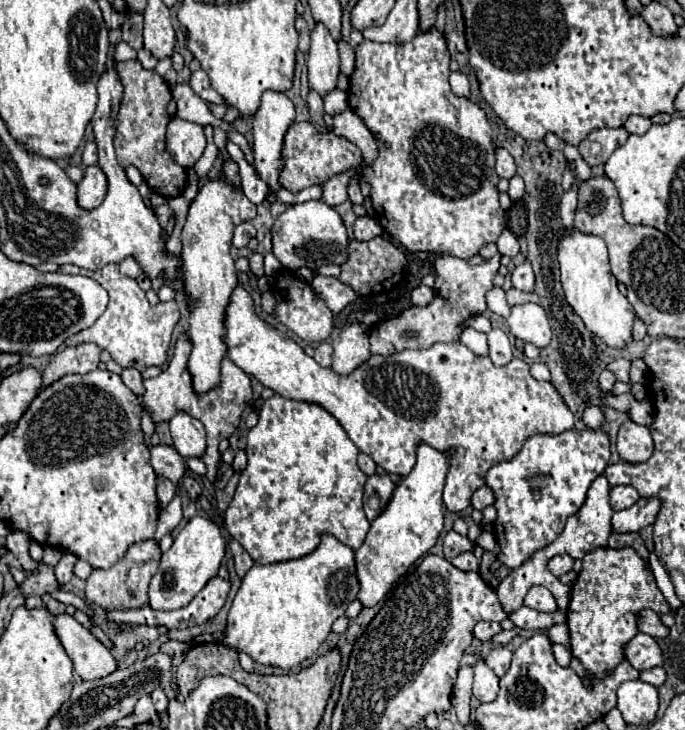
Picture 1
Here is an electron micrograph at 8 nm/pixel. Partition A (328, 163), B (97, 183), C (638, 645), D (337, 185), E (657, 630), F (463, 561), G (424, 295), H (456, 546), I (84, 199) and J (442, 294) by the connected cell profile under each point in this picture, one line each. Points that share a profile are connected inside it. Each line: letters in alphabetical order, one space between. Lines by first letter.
A
B I
C
D
E
F
G
H
J

